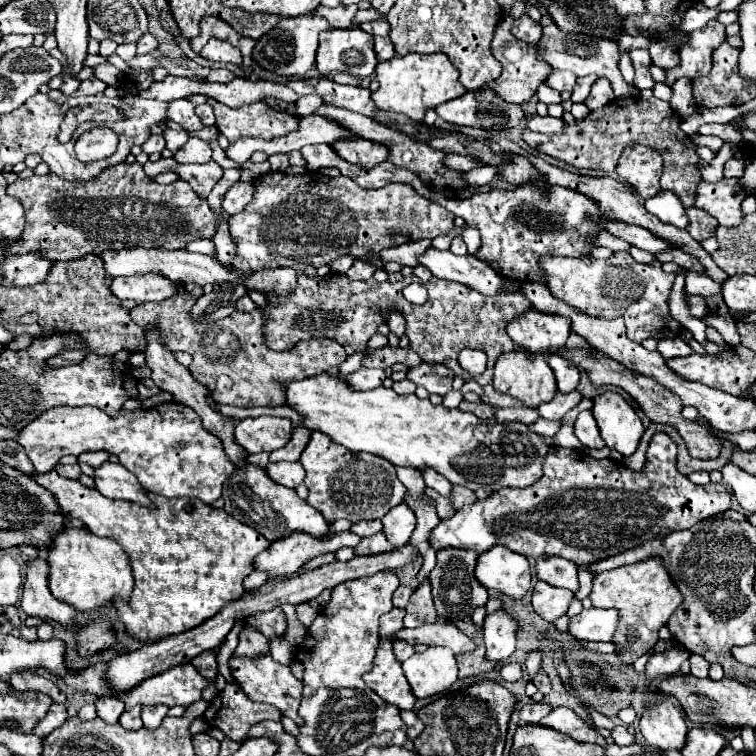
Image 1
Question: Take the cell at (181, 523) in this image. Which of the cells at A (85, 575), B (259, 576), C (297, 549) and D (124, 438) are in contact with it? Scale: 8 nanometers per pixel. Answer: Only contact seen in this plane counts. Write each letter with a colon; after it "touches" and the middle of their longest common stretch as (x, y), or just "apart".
A: touches (124, 553)
B: touches (244, 580)
C: touches (260, 553)
D: touches (181, 497)

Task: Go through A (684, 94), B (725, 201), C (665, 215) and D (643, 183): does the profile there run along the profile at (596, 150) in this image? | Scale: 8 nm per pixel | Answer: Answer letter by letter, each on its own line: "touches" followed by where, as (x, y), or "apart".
A: touches (674, 110)
B: touches (696, 192)
C: touches (677, 196)
D: touches (650, 147)

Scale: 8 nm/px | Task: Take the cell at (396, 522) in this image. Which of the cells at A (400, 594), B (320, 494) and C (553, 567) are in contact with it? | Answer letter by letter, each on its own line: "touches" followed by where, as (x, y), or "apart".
A: apart
B: touches (390, 509)
C: apart

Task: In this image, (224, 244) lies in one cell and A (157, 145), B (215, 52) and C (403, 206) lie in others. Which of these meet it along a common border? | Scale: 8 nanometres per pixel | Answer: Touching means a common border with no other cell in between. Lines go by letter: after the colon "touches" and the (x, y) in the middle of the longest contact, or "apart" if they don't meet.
A: apart
B: apart
C: touches (232, 240)

